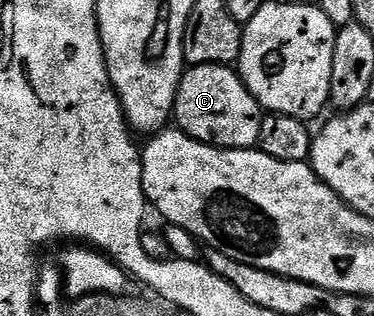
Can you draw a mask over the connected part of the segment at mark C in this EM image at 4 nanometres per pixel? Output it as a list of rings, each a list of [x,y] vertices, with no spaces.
[[[192,66],[178,81],[172,118],[177,129],[183,130],[187,136],[198,142],[220,146],[224,150],[248,150],[257,147],[263,117],[262,105],[252,96],[252,92],[248,92],[237,69],[230,66]]]

